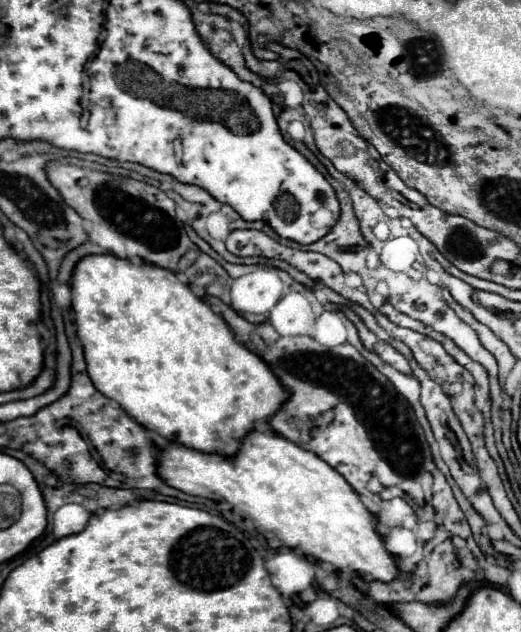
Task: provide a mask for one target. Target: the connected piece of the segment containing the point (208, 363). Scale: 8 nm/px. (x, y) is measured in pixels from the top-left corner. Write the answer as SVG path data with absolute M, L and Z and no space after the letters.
M88 255L76 265L70 287L78 337L94 387L164 439L200 453L232 457L256 423L268 423L290 399L290 391L270 365L238 343L226 321L196 297L180 275L148 263L134 265L114 255Z

